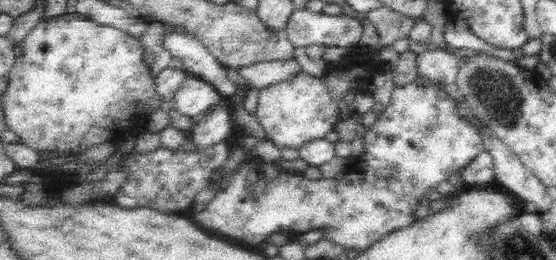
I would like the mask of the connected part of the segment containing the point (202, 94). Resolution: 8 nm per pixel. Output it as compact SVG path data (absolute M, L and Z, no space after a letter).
M188 75L181 82L172 105L187 117L205 113L220 97L220 93L199 76Z

